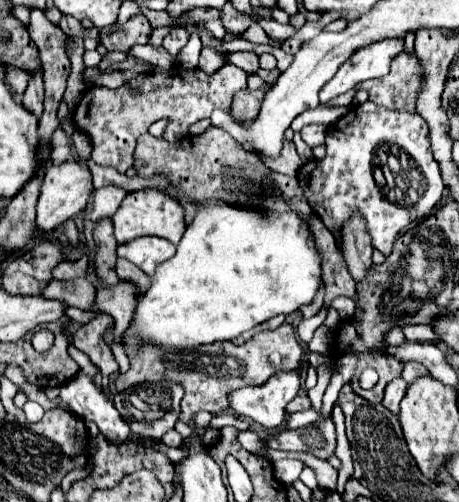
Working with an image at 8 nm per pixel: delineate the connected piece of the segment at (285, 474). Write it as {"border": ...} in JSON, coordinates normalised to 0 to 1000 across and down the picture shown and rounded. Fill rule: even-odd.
{"border":[[[608,916],[608,920],[595,920],[595,944],[617,968],[630,968],[651,952],[660,928],[664,924],[651,916]]]}

